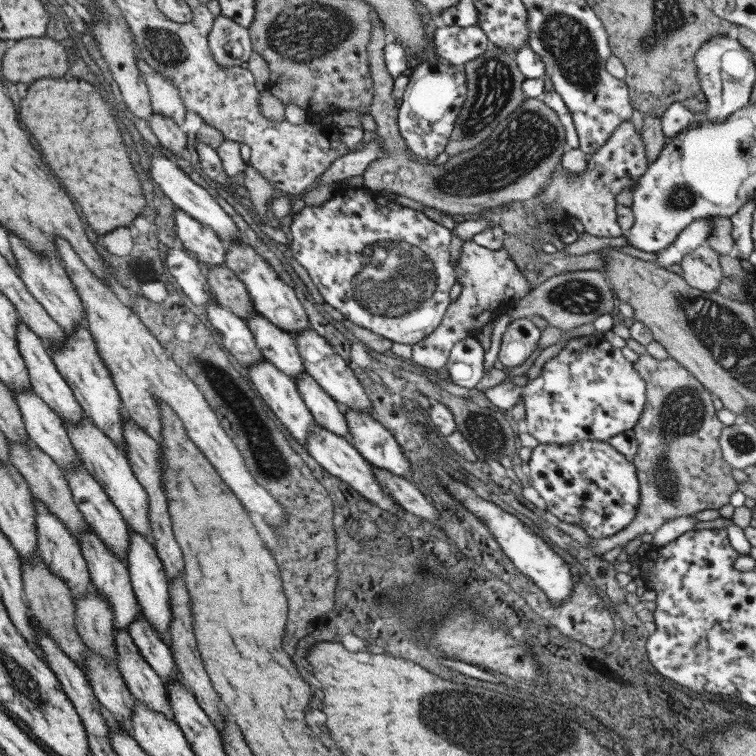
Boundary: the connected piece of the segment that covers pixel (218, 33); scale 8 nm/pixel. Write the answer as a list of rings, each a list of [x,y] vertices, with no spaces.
[[[222,14],[213,18],[208,44],[214,61],[220,66],[240,66],[253,54],[248,29]]]

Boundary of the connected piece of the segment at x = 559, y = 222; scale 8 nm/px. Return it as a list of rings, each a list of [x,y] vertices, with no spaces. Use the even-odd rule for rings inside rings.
[[[628,120],[627,122],[623,122],[612,133],[612,136],[610,136],[600,151],[596,151],[594,155],[587,158],[586,170],[584,172],[571,174],[564,167],[558,166],[543,192],[531,200],[525,201],[523,208],[520,210],[524,210],[528,220],[532,220],[532,226],[538,227],[538,230],[555,234],[553,232],[554,227],[570,227],[569,220],[576,218],[578,222],[582,222],[584,225],[585,232],[594,236],[602,236],[602,238],[623,236],[624,230],[620,226],[617,217],[616,195],[622,192],[624,188],[632,189],[637,184],[637,180],[646,172],[648,166],[646,148],[644,147],[641,133],[636,133],[632,121]]]

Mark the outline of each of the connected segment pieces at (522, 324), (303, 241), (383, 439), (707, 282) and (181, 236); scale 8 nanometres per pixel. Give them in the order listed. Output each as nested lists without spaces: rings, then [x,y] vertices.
[[[529,317],[513,320],[503,334],[497,360],[504,366],[521,366],[537,349],[541,330]]]
[[[348,186],[339,188],[331,199],[326,201],[320,207],[306,206],[300,213],[291,214],[286,221],[286,228],[290,237],[288,248],[293,252],[294,258],[306,268],[312,282],[318,288],[322,298],[332,308],[339,310],[343,314],[343,318],[367,328],[392,342],[400,342],[400,344],[411,344],[420,342],[425,336],[428,336],[440,323],[445,312],[450,305],[450,290],[456,284],[457,278],[453,265],[450,263],[450,240],[452,240],[452,232],[430,219],[422,211],[416,211],[400,203],[389,199],[388,194],[381,191],[372,191],[364,186]]]
[[[348,408],[343,411],[357,452],[373,466],[389,470],[411,482],[410,463],[403,455],[401,445],[392,433],[375,419],[374,414]]]
[[[700,245],[679,262],[684,280],[700,291],[716,291],[724,273],[719,254],[710,245]]]
[[[175,206],[177,238],[192,258],[200,264],[220,266],[225,264],[226,245],[212,227],[196,220],[192,215]]]

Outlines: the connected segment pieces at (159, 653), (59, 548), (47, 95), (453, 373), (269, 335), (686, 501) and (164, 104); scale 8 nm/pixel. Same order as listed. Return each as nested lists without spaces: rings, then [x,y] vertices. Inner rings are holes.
[[[143,614],[129,624],[127,632],[144,660],[163,678],[164,684],[180,678],[172,651],[162,644],[160,633],[151,627]]]
[[[34,499],[34,511],[36,511],[38,555],[44,560],[44,564],[50,568],[50,572],[60,575],[66,581],[73,599],[76,600],[80,595],[85,595],[90,584],[92,584],[79,542],[64,528],[64,524],[56,518],[56,515],[48,512],[48,508],[40,500]]]
[[[64,78],[36,80],[22,100],[20,118],[42,146],[40,150],[46,162],[56,170],[54,174],[62,178],[64,188],[84,210],[84,216],[96,234],[108,234],[118,226],[130,226],[144,210],[146,200],[120,136],[120,128],[116,126],[108,104],[92,84]]]
[[[474,335],[463,338],[452,347],[444,370],[448,371],[447,375],[454,384],[472,389],[485,374],[484,353],[484,348]]]
[[[254,313],[247,320],[247,325],[263,358],[269,360],[295,382],[305,368],[298,354],[294,335],[284,332],[260,313]]]
[[[640,354],[634,368],[646,383],[647,399],[644,410],[633,428],[639,447],[631,460],[637,468],[640,485],[640,503],[636,509],[636,516],[626,529],[608,538],[588,538],[588,548],[594,554],[603,553],[620,545],[626,545],[630,540],[649,532],[654,534],[666,522],[674,518],[693,516],[704,510],[719,510],[730,503],[730,497],[739,490],[739,484],[732,477],[732,467],[724,460],[719,443],[721,430],[725,427],[717,417],[717,410],[713,405],[714,396],[704,388],[704,385],[677,360],[668,357],[666,360],[656,360],[650,354]]]
[[[139,55],[136,56],[136,65],[149,90],[153,112],[172,117],[180,126],[185,121],[187,108],[178,94],[178,88],[166,76],[162,76],[161,72],[156,72],[146,64]]]

